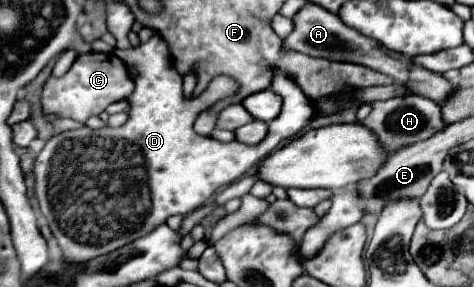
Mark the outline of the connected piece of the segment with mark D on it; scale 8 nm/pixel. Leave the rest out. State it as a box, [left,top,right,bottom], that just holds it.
[35,34,315,262]

